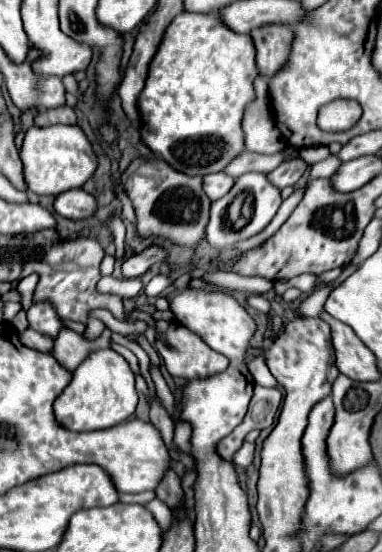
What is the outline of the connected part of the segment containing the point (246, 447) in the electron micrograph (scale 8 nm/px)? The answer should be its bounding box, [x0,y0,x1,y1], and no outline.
[234,443,254,467]

